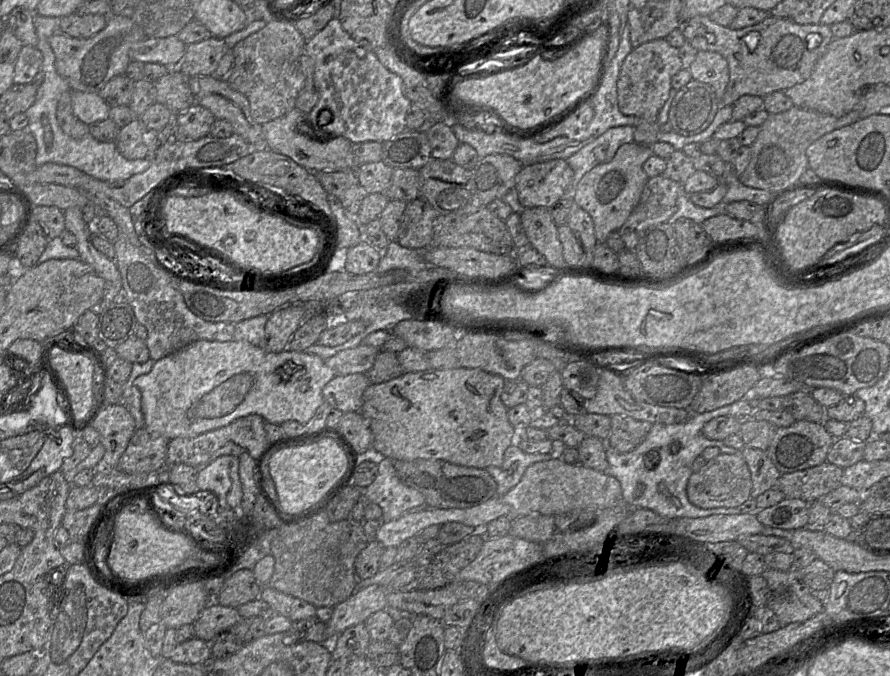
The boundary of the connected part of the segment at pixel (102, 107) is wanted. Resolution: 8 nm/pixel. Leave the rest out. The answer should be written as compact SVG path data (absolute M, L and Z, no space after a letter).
M71 90L71 105L75 117L89 126L109 118L111 107L97 92Z

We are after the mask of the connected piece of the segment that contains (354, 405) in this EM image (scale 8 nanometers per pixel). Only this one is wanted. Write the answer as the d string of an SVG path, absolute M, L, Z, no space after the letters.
M354 373L348 375L336 375L322 389L324 401L328 402L332 408L342 412L359 412L362 407L362 397L370 381L365 373Z

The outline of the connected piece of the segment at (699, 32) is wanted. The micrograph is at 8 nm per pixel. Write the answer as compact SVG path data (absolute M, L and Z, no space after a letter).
M768 14L761 22L742 29L731 29L713 22L709 16L695 16L682 22L682 33L697 51L713 51L722 55L729 67L729 80L722 96L722 105L732 105L744 95L764 97L775 91L784 91L805 81L815 64L833 39L830 28L825 24L798 24L791 20Z

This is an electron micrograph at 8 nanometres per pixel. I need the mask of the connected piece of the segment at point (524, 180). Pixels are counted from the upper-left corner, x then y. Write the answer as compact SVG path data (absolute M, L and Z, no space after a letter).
M564 159L523 165L515 190L523 208L546 208L570 196L574 172Z

